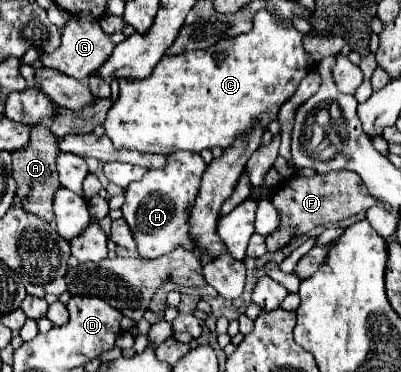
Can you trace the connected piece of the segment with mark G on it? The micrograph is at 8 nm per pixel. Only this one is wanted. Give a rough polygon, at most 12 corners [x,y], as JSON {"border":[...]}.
{"border":[[70,18],[62,44],[40,62],[76,80],[124,40],[98,20]]}

